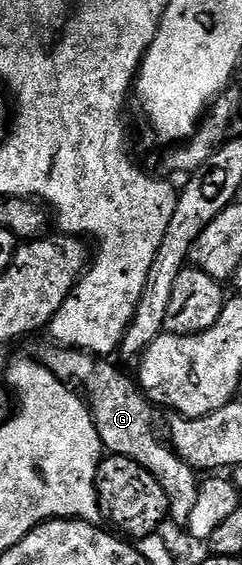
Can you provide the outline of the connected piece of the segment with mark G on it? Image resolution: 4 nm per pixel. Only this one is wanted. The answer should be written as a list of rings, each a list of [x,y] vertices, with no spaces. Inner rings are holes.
[[[52,344],[52,347],[42,355],[42,361],[50,372],[54,372],[58,381],[71,384],[82,391],[96,422],[101,447],[108,454],[126,456],[134,460],[134,464],[141,464],[146,468],[158,484],[161,484],[168,498],[168,518],[176,521],[180,528],[187,527],[190,512],[198,501],[199,475],[195,467],[178,457],[169,445],[162,440],[162,443],[160,442],[154,428],[155,407],[145,397],[139,385],[133,379],[131,382],[119,370],[119,365],[111,366],[108,363],[111,361],[90,354],[86,350],[74,350]]]

